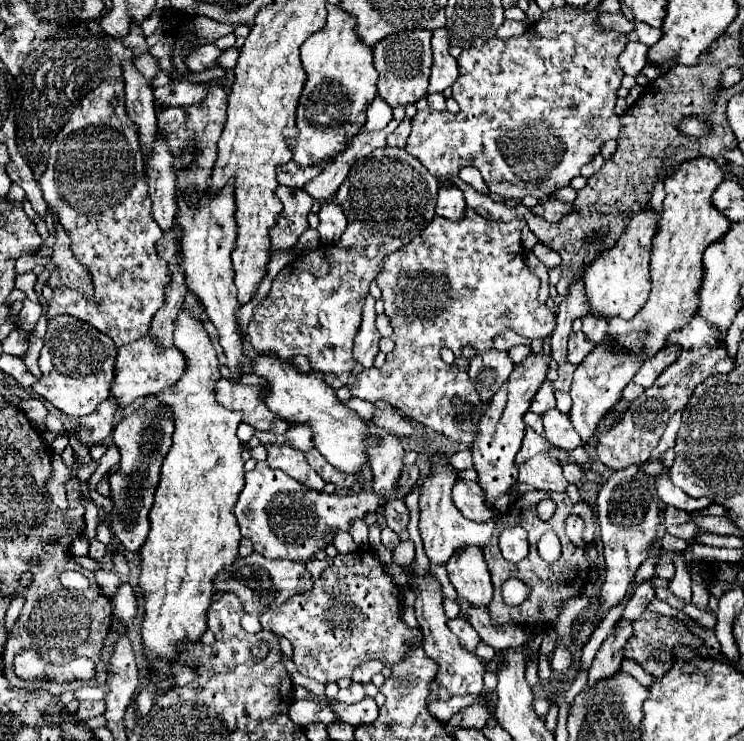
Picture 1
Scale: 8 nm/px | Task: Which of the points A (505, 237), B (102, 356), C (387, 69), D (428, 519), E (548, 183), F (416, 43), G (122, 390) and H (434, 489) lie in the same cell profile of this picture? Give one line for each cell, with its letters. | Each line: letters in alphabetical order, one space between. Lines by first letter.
A
B
C F
D H
E
G

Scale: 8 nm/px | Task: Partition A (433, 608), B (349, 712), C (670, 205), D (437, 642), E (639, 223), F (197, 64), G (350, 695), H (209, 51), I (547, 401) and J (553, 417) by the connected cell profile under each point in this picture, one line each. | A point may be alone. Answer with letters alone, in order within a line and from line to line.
A D
B
C
E
F H
G
I
J

